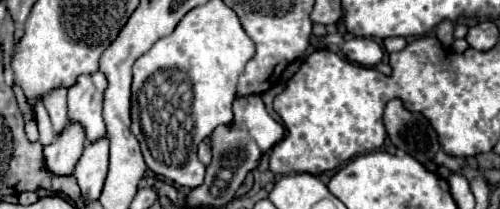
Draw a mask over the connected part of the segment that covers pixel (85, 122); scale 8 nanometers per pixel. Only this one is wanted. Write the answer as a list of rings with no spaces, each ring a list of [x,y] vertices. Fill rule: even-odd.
[[[101,71],[93,75],[81,75],[73,87],[69,87],[69,119],[81,123],[87,133],[87,141],[95,141],[105,135],[105,123],[101,115],[101,95],[105,91],[105,75]]]

